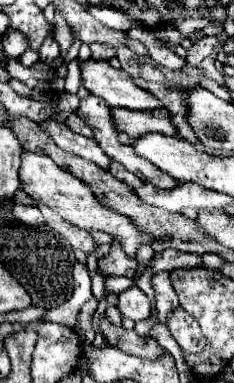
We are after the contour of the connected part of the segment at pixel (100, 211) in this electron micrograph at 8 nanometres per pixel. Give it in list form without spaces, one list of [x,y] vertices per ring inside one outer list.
[[[26,153],[22,155],[22,165],[20,165],[20,183],[24,185],[24,191],[34,197],[34,199],[42,199],[50,209],[54,209],[62,219],[86,229],[86,231],[104,231],[108,235],[112,235],[114,239],[120,241],[124,253],[128,257],[134,257],[136,251],[142,245],[154,245],[154,241],[158,243],[168,243],[172,237],[160,237],[154,239],[154,235],[150,235],[148,231],[140,231],[132,219],[116,213],[114,209],[108,209],[106,205],[102,205],[96,195],[88,189],[88,185],[84,185],[84,181],[74,179],[72,173],[60,169],[48,155],[42,153]]]

